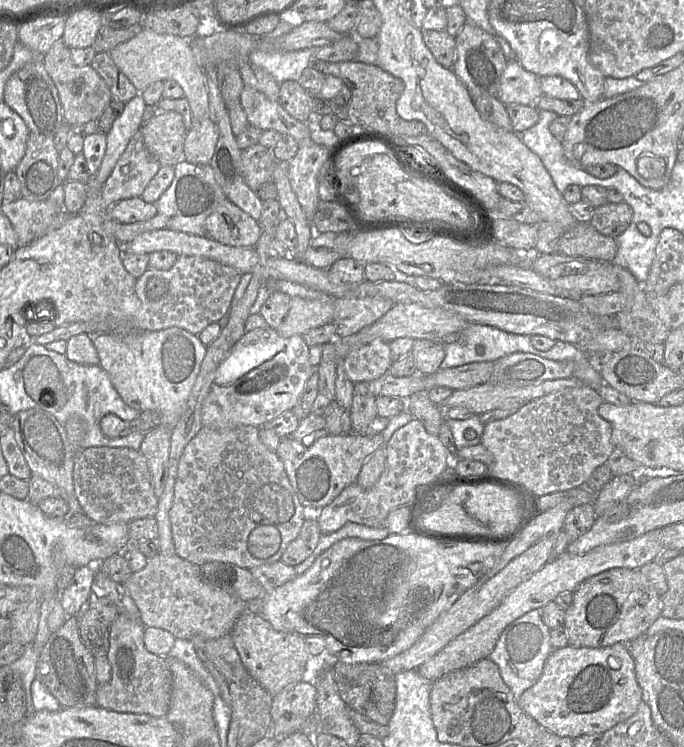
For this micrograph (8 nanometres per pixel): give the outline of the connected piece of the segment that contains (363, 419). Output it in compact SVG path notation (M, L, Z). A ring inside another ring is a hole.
M368 382L354 384L350 409L351 433L363 434L377 415L377 397L369 390Z

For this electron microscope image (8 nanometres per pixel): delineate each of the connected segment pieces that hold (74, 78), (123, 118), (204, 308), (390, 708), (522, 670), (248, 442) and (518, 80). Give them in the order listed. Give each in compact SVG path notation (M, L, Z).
M57 40L43 56L43 64L57 88L65 122L72 126L98 120L113 97L105 81L92 66L75 65L71 59L70 48L62 40Z
M139 93L125 104L124 111L114 121L107 133L107 148L98 172L89 180L89 185L103 187L111 175L118 159L125 151L129 141L144 124L146 103Z
M178 256L169 270L148 268L136 279L135 293L140 301L140 309L125 328L158 331L178 327L198 335L209 324L220 321L228 314L241 276L232 267L190 256Z
M338 660L333 666L333 676L338 694L349 709L365 715L380 725L388 724L395 708L395 674L380 662L347 664Z
M531 610L503 630L489 655L491 661L498 666L503 681L511 689L517 702L522 693L538 681L548 656L554 650L550 632L542 621L541 610Z
M235 426L227 429L211 429L202 427L200 431L186 444L177 465L177 474L173 488L173 501L169 510L169 521L175 554L196 565L207 562L230 563L241 568L251 569L257 566L277 562L290 542L299 534L307 511L294 492L282 461L276 452L269 450L259 439L260 427Z
M514 56L509 57L500 78L497 98L505 105L534 106L542 95L541 77L526 71Z

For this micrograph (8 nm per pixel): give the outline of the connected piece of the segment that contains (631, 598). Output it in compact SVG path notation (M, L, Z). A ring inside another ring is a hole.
M612 568L583 581L573 592L573 600L565 611L564 627L568 645L574 648L602 648L616 643L630 643L646 633L661 616L661 596L639 569Z

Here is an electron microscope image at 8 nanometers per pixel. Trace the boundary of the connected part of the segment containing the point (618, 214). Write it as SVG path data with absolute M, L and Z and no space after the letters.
M607 202L593 210L589 223L599 233L615 238L628 228L632 217L633 209L626 202Z

